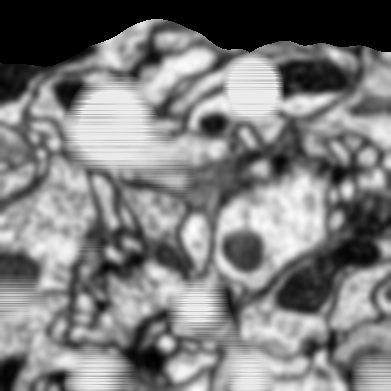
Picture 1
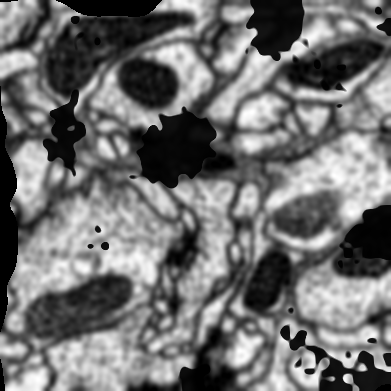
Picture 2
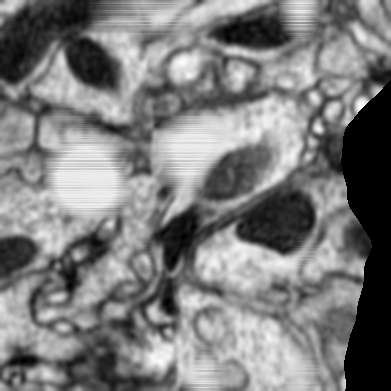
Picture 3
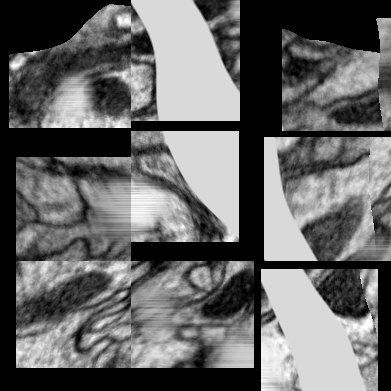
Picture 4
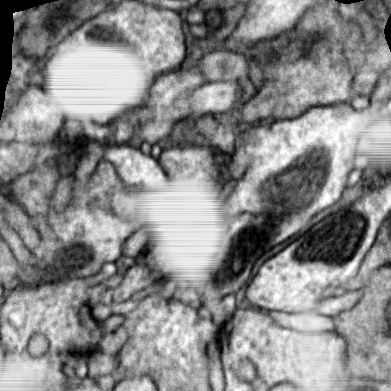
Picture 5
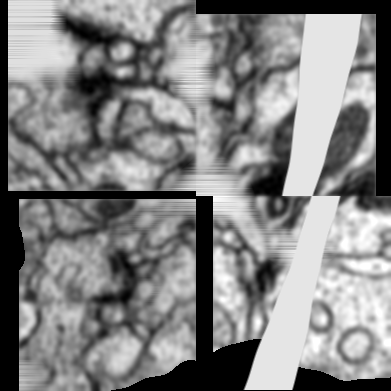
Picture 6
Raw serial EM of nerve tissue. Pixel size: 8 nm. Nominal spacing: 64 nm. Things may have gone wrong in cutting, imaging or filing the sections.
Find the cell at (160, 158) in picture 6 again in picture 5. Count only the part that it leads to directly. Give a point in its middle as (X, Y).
(125, 206)

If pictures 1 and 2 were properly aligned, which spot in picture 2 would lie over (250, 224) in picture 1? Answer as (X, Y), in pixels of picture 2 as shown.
(304, 196)

